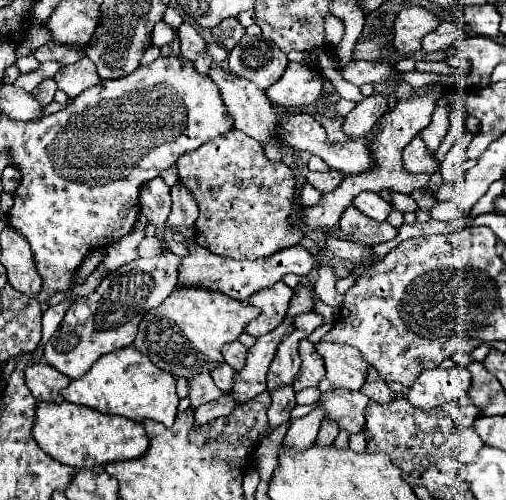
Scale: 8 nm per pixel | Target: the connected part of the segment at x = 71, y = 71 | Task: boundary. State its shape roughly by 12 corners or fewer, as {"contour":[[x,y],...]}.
{"contour":[[87,57],[55,75],[67,97],[77,97],[101,79]]}

